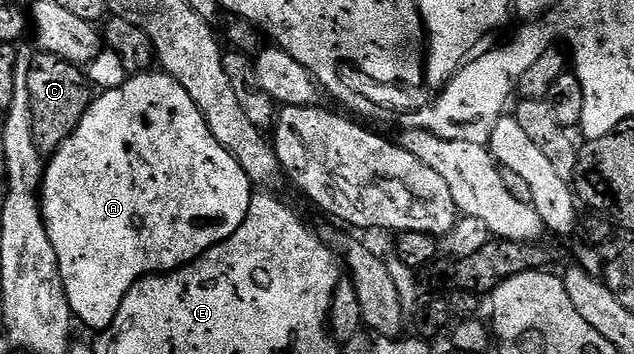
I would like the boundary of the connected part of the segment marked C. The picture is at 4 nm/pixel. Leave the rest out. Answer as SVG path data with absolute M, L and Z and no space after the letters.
M44 51L27 61L27 95L31 95L31 139L42 155L52 155L75 131L91 104L91 85L78 66Z

